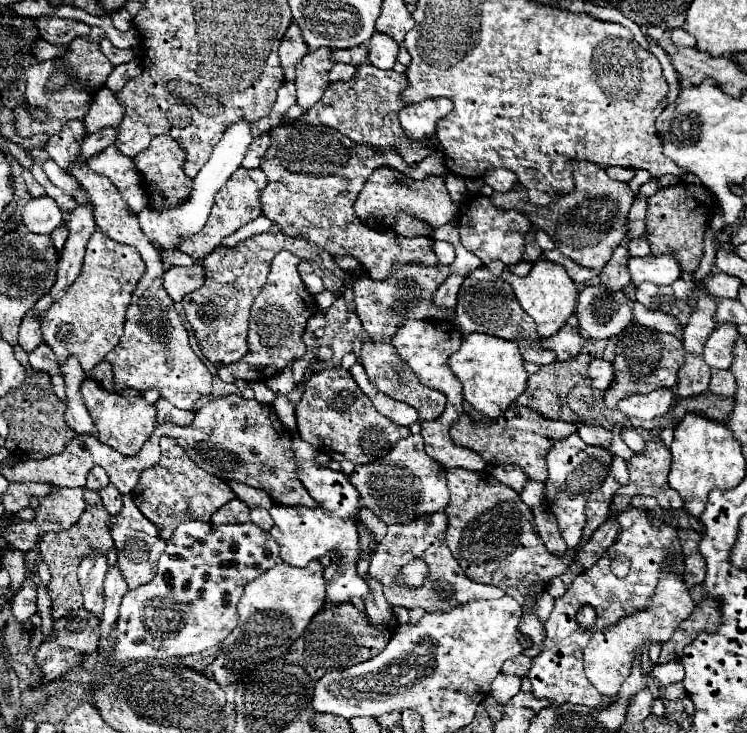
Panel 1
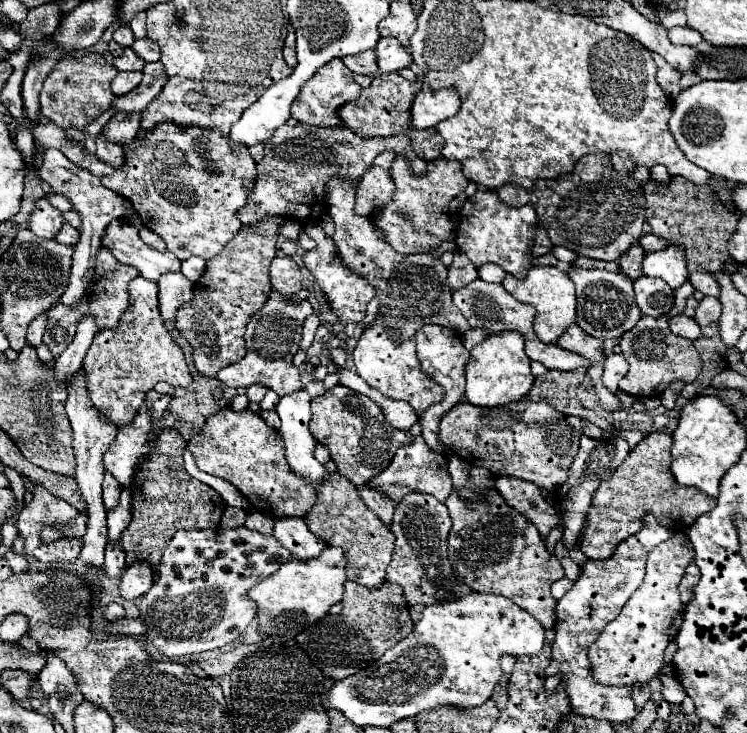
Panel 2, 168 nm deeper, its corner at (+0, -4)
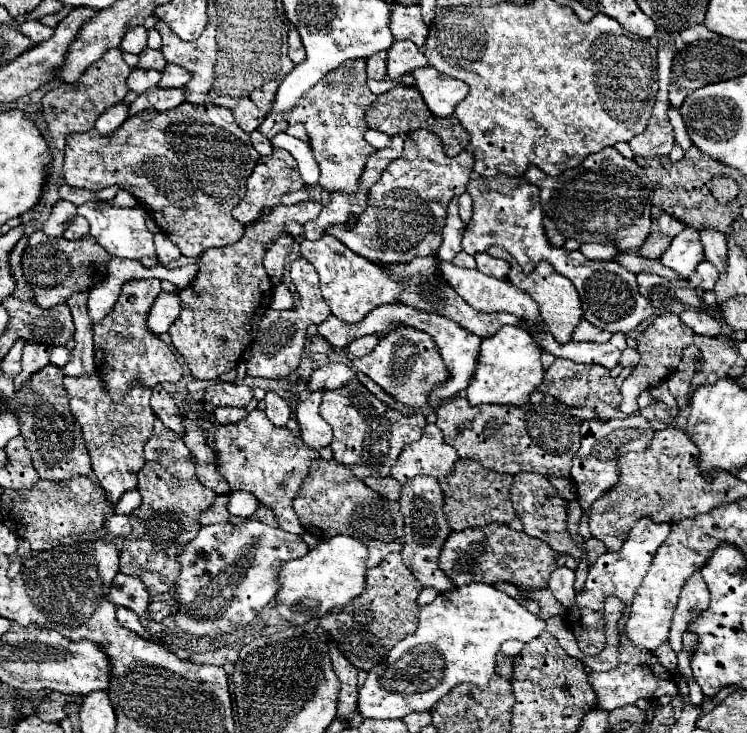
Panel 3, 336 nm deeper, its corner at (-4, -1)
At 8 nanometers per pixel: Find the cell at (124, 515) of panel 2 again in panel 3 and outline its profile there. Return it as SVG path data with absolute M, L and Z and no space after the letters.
M131 490L131 492L125 492L123 498L113 506L113 512L121 512L121 514L131 514L135 508L139 508L141 504L141 494L137 490Z

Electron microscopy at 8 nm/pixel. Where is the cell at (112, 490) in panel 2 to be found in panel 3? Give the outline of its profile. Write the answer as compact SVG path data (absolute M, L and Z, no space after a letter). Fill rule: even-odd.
M97 372L83 376L65 376L63 386L69 396L69 408L81 426L83 440L91 458L91 468L103 486L111 504L117 504L121 494L137 486L137 472L143 468L143 446L153 436L155 414L149 406L151 388L133 380L127 398L115 402L105 390ZM143 440L143 442L139 442Z

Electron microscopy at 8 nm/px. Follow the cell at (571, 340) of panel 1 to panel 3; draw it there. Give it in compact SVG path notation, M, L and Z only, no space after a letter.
M581 320L573 332L573 340L585 340L585 342L607 342L609 338L611 338L611 332L601 330L587 320Z

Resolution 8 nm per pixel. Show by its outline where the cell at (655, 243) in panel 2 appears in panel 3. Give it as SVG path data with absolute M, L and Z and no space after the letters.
M665 212L659 216L657 222L659 222L659 228L661 228L665 234L671 234L671 236L677 236L677 234L685 228L685 224L683 224L681 220L677 220L677 218L673 218L671 214L665 214Z

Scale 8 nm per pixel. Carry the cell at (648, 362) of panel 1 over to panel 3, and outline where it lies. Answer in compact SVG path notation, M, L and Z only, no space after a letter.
M661 314L655 318L655 322L651 322L647 326L647 330L643 330L639 334L639 342L637 342L637 350L641 354L641 362L633 368L633 374L629 378L623 380L621 384L621 394L623 394L623 400L619 404L619 410L627 416L635 414L639 408L637 408L637 396L643 392L643 390L649 390L653 386L657 386L661 380L665 380L671 370L675 370L675 366L679 364L679 358L681 358L681 352L685 346L693 344L693 336L695 332L685 326L681 322L681 318L677 314Z

